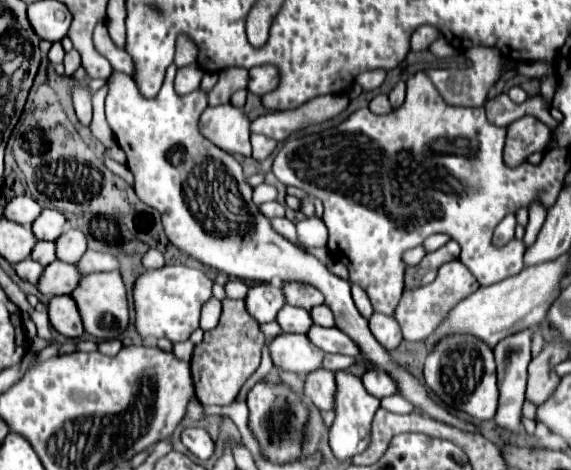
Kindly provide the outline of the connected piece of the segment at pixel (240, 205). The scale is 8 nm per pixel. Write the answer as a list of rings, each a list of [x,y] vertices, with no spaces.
[[[170,65],[158,97],[146,99],[138,93],[138,87],[130,75],[112,71],[106,95],[106,121],[114,131],[118,145],[126,151],[126,163],[136,181],[134,191],[142,203],[160,213],[164,233],[170,243],[204,265],[238,279],[272,283],[276,287],[288,279],[312,283],[324,293],[324,305],[332,309],[336,329],[356,341],[362,357],[374,369],[386,371],[396,381],[398,393],[406,401],[410,401],[424,415],[450,427],[466,433],[482,433],[480,427],[452,415],[438,401],[434,401],[430,391],[374,339],[368,329],[368,321],[358,313],[352,301],[348,281],[330,273],[324,263],[272,229],[270,221],[252,201],[252,189],[242,175],[240,163],[230,153],[212,145],[198,131],[200,113],[208,107],[206,93],[196,89],[188,95],[176,95],[174,75],[176,65]]]

